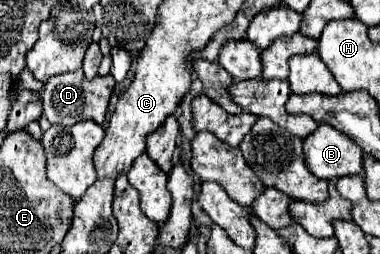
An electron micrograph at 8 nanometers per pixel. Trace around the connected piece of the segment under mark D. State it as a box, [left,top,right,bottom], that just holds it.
[42,68,116,126]

